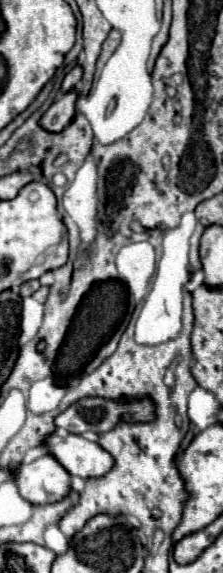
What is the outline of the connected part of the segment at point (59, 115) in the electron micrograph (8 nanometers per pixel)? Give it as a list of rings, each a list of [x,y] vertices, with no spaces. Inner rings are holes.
[[[68,92],[64,96],[58,96],[54,104],[44,112],[40,118],[40,126],[46,132],[62,132],[74,118],[74,104],[76,104],[76,94]]]

